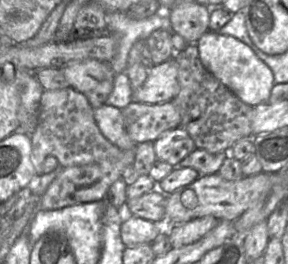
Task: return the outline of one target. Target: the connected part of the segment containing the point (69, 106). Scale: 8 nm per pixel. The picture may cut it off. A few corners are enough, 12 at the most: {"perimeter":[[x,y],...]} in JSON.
{"perimeter":[[44,90],[30,135],[36,176],[118,160],[86,96]]}

